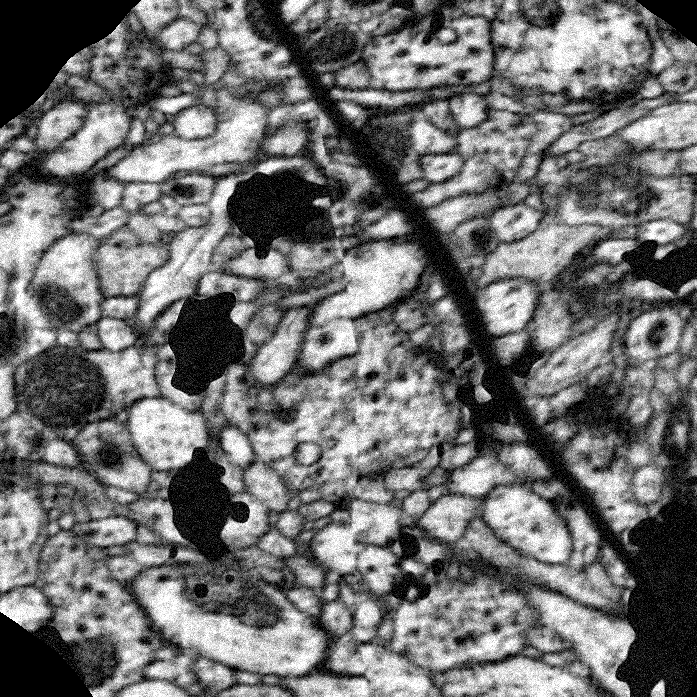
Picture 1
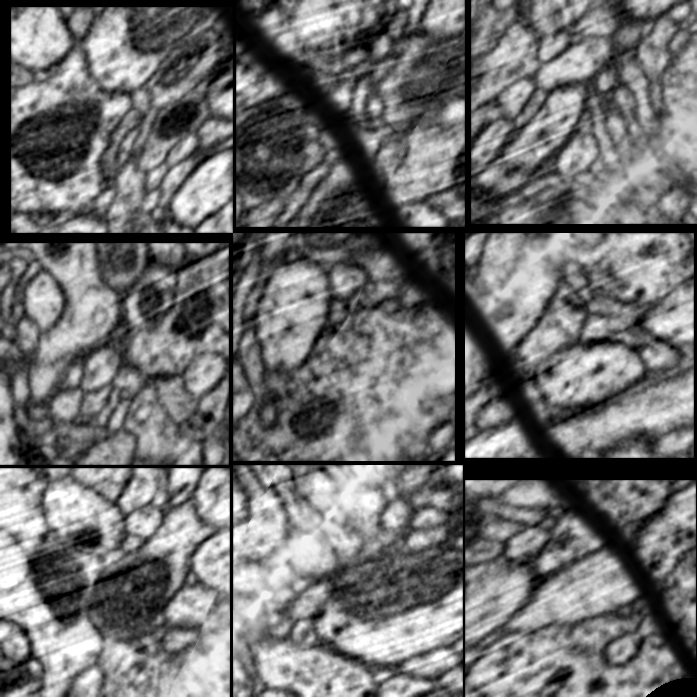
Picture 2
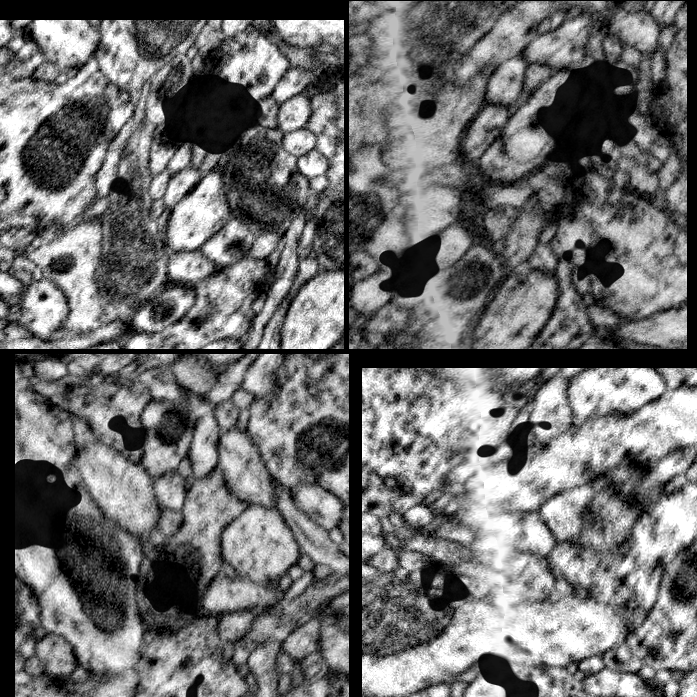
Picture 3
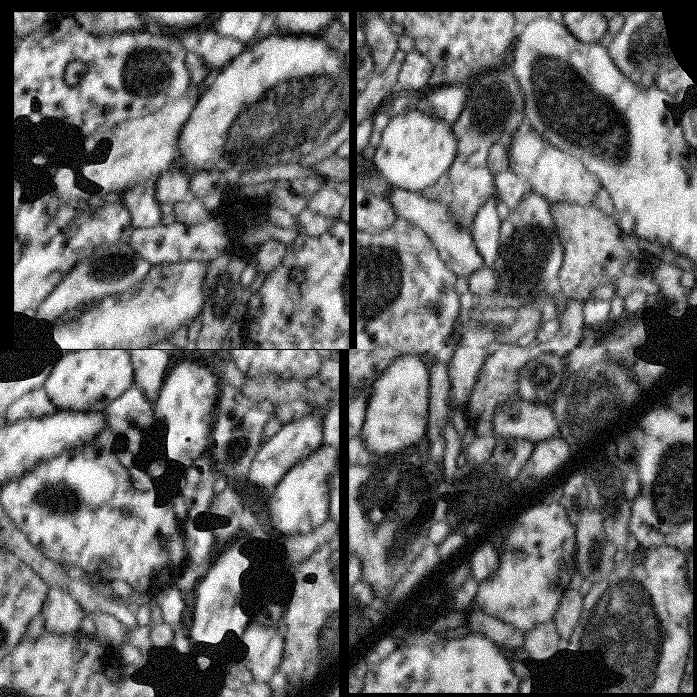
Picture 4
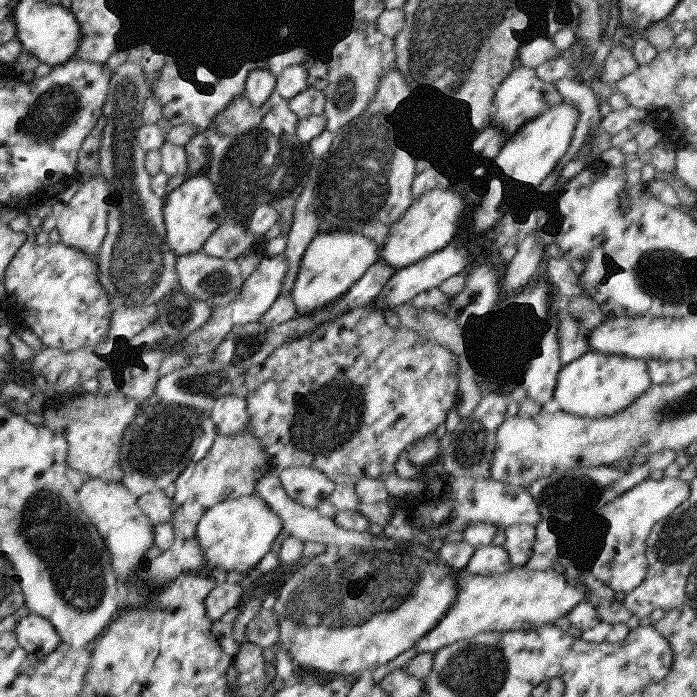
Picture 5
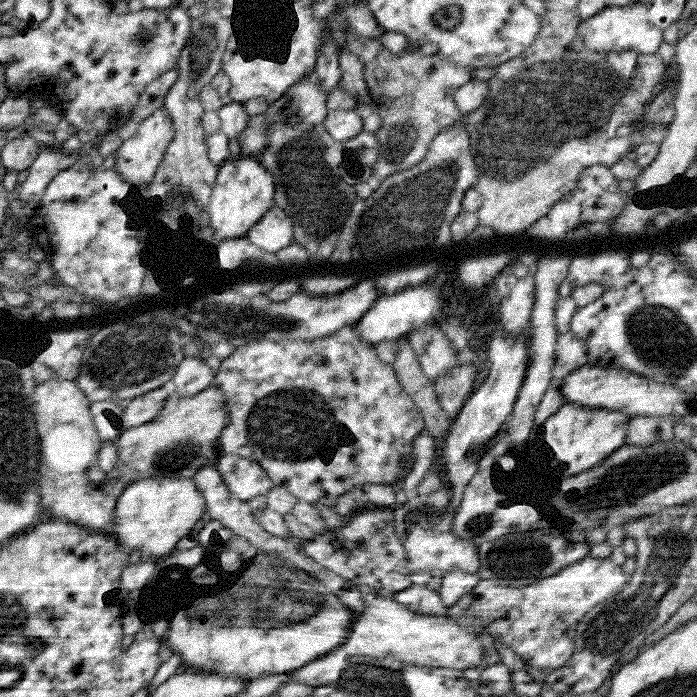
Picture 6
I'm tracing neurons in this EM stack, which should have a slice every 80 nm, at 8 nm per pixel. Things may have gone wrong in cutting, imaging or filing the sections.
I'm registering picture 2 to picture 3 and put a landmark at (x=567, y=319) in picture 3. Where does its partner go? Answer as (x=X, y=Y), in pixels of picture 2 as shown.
(x=559, y=318)

